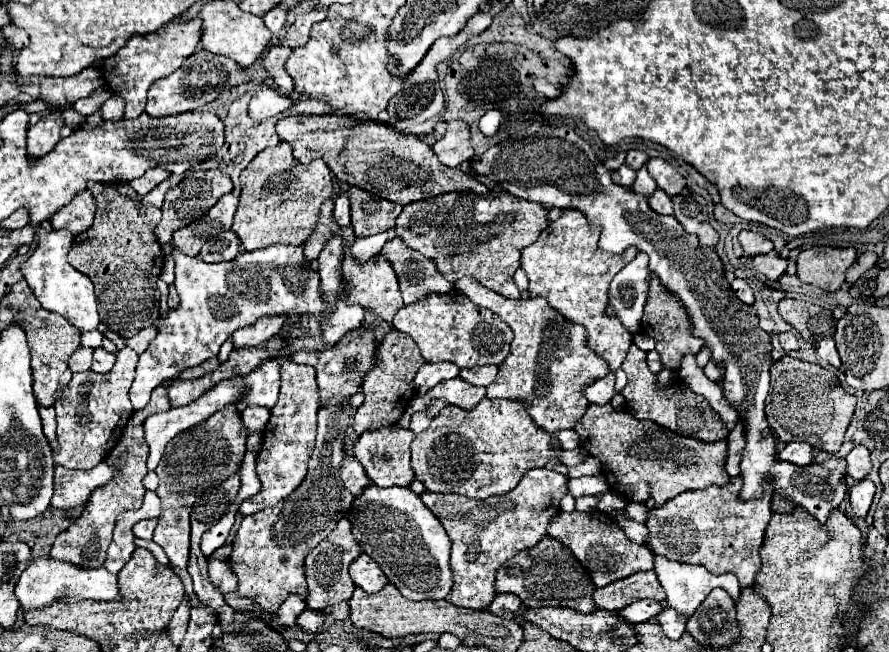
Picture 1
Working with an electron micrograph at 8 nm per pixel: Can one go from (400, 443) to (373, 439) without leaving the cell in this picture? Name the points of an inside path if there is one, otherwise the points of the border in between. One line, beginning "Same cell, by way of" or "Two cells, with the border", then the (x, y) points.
Same cell, by way of (386, 441)

